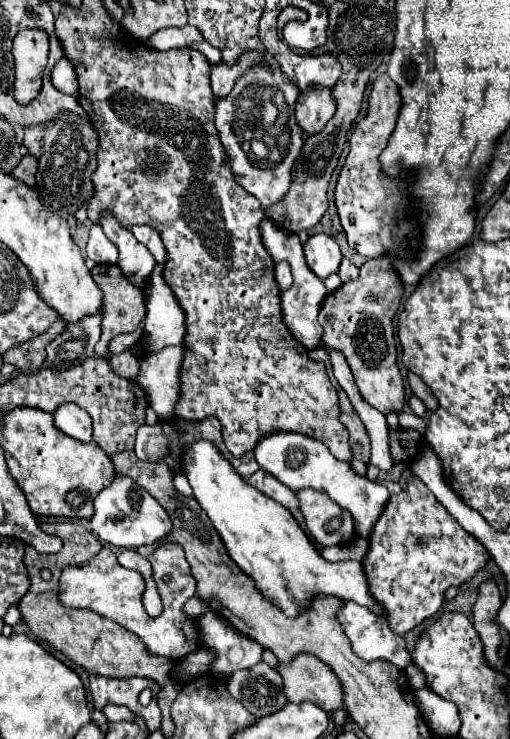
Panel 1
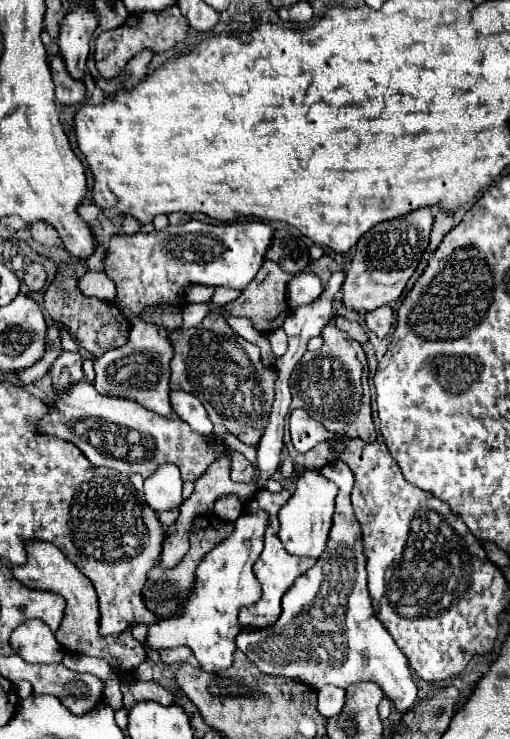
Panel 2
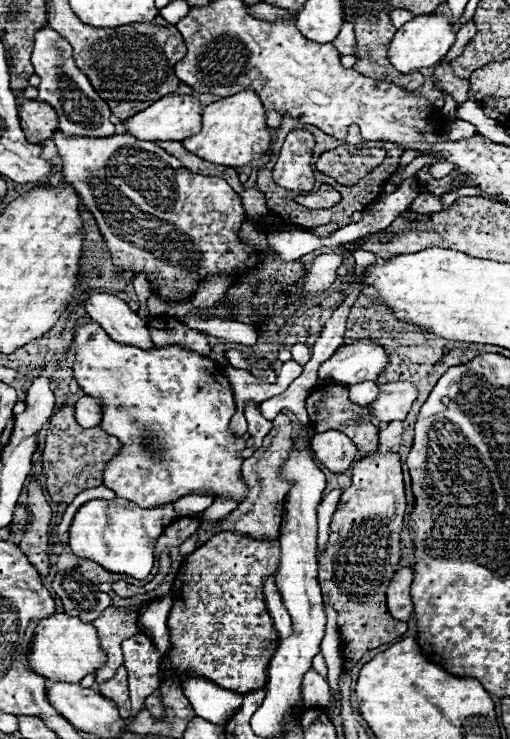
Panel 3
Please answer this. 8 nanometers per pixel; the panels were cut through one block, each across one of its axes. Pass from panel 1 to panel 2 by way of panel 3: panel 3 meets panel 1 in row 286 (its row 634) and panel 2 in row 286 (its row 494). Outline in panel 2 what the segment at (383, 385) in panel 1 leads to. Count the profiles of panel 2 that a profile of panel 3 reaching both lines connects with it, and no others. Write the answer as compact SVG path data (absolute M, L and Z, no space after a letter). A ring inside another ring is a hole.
M418 208L412 212L412 216L396 218L384 224L374 226L368 230L356 244L358 252L348 264L346 280L340 290L340 300L348 310L366 314L372 312L384 304L396 302L404 288L408 278L414 274L430 238L430 228L432 228L432 208Z

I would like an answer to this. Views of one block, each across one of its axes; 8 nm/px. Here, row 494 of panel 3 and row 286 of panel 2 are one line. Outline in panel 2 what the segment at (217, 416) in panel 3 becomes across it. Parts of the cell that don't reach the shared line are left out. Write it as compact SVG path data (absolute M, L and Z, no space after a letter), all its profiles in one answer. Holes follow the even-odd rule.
M190 220L184 226L168 226L162 232L114 236L106 252L104 270L116 282L116 300L120 306L138 316L156 304L178 304L188 284L244 290L264 264L272 236L274 226L264 222L216 226Z

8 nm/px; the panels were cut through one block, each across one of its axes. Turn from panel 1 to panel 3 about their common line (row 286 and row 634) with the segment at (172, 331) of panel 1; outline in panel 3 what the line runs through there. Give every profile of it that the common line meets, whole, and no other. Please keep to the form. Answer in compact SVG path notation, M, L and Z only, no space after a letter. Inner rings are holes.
M156 598L140 610L140 618L138 618L142 634L148 634L148 638L152 638L152 642L162 654L168 654L168 650L172 648L166 626L170 608L172 608L172 598Z

